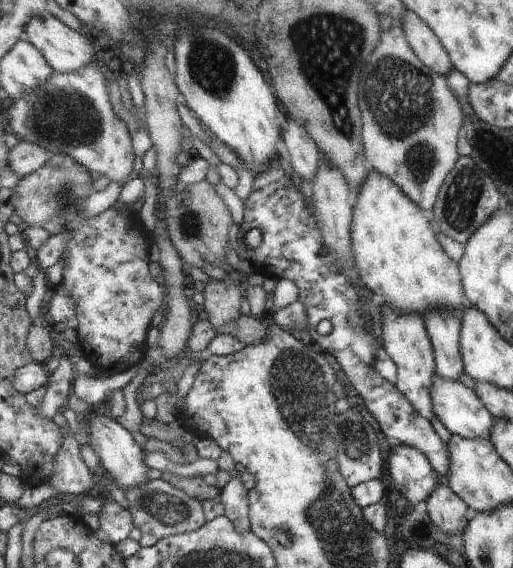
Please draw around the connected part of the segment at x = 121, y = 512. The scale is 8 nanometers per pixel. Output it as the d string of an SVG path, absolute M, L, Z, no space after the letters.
M112 501L102 506L98 516L101 529L108 535L112 544L118 544L126 538L130 539L130 532L135 525L128 509L124 509L118 502Z

